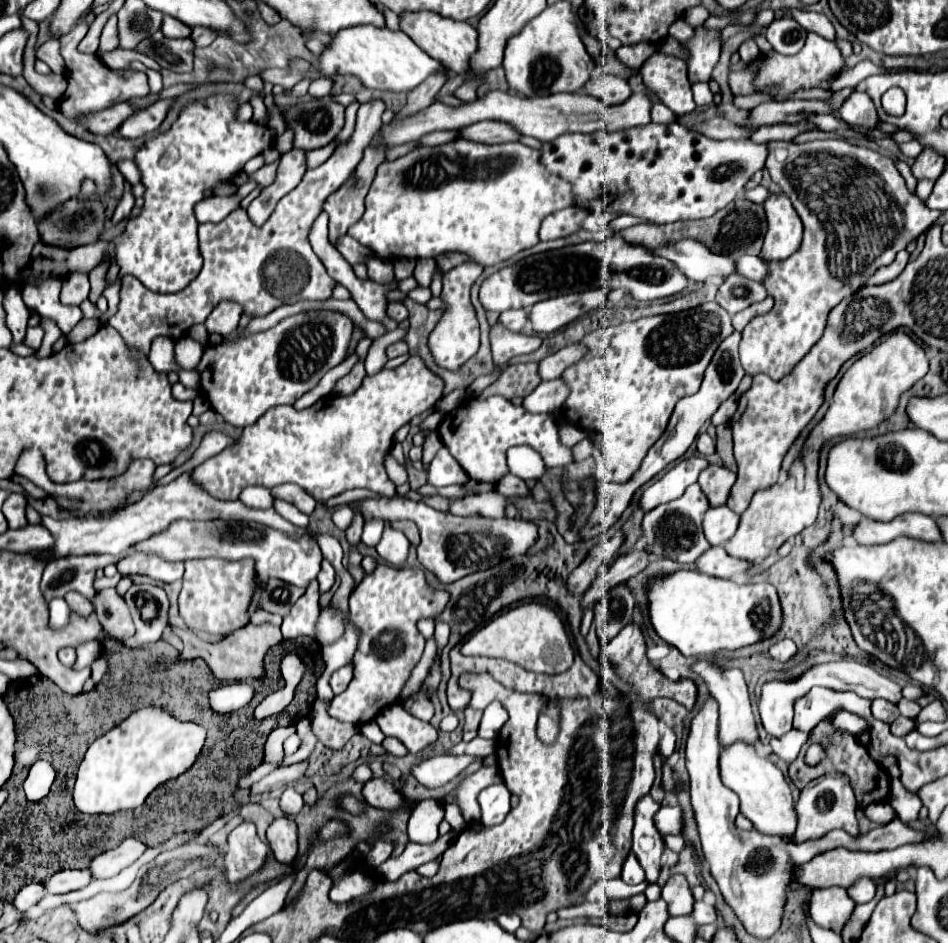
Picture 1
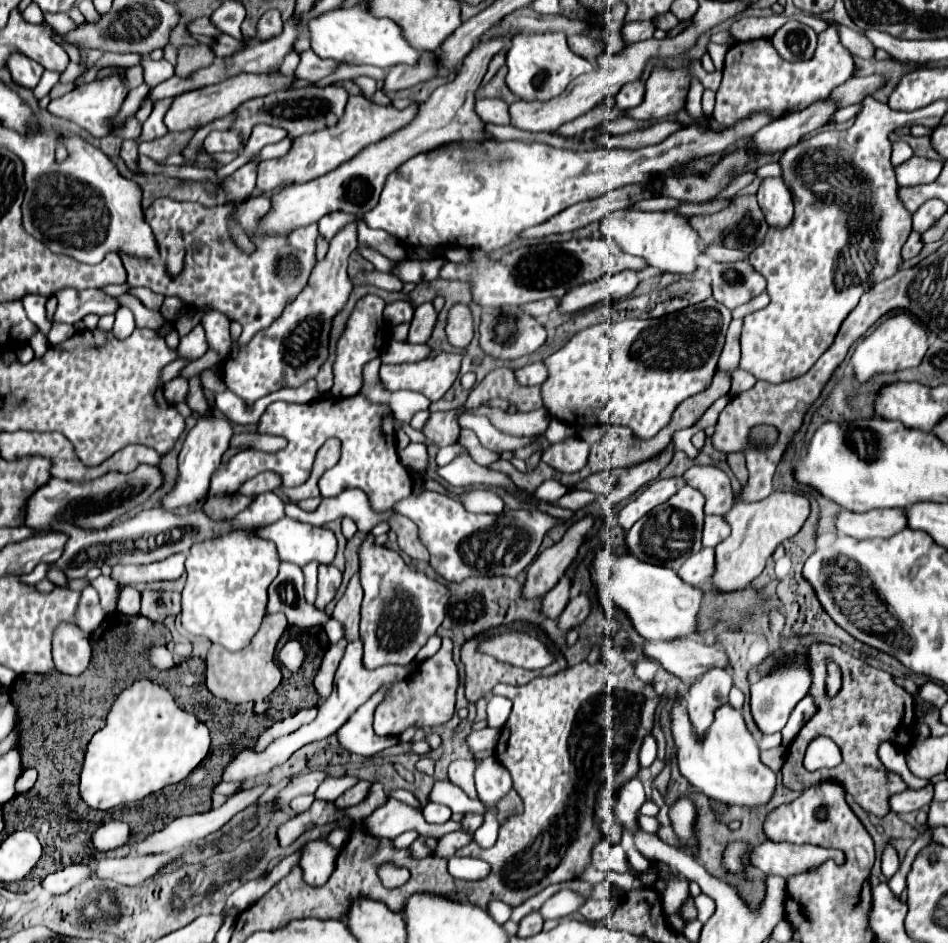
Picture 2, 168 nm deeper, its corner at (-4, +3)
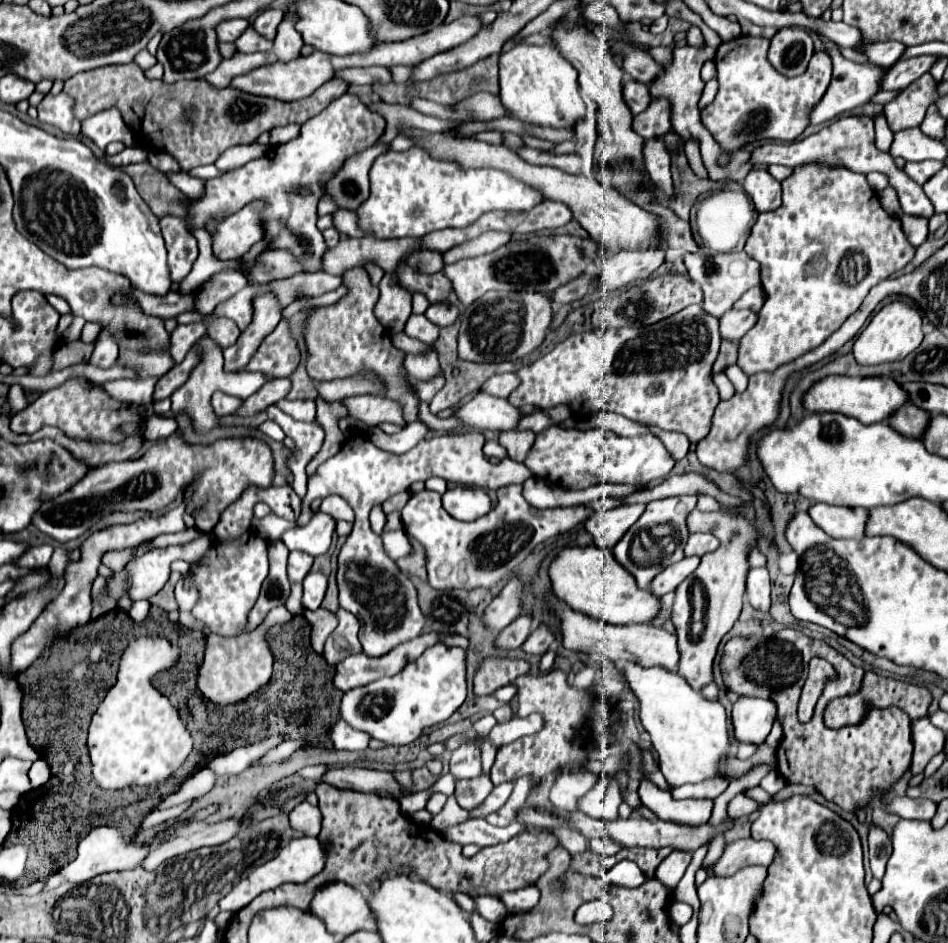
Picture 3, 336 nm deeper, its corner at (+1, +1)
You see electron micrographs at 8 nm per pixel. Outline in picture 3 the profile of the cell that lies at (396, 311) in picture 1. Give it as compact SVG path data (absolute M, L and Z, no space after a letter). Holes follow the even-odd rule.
M385 275L383 281L379 283L379 289L381 289L381 297L379 303L375 305L375 315L379 323L391 333L403 331L411 315L411 293L401 289L395 283L393 275Z

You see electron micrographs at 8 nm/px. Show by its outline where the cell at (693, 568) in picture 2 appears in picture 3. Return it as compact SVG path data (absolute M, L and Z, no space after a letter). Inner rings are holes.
M685 557L685 559L681 559L679 563L673 563L673 565L669 565L665 571L661 571L655 579L653 579L653 583L651 583L651 591L655 593L655 595L665 595L665 593L669 593L669 591L675 591L677 589L677 585L681 585L681 581L685 581L685 577L689 577L695 569L697 569L697 565L699 565L699 557Z

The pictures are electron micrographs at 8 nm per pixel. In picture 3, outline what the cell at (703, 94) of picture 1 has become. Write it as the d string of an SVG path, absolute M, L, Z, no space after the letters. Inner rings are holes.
M711 79L711 81L707 81L707 85L705 85L705 89L703 89L703 95L701 95L701 99L699 99L699 109L701 109L701 111L715 99L715 93L717 93L717 81Z

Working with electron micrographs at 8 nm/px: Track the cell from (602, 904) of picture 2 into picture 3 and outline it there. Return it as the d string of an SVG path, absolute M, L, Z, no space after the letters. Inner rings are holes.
M589 901L583 903L577 913L575 913L575 921L581 925L589 925L589 923L607 923L613 917L611 907L605 901Z

